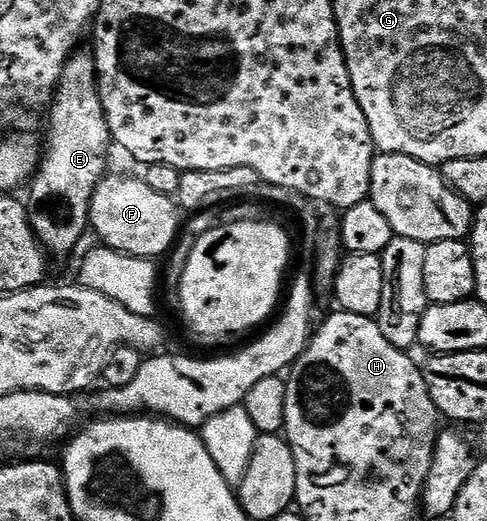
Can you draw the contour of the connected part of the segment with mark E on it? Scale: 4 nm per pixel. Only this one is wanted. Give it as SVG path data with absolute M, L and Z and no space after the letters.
M77 50L68 57L66 66L62 70L62 78L60 79L60 85L56 87L56 95L52 98L50 105L50 111L48 116L48 148L43 149L40 163L36 170L36 175L32 177L30 183L27 185L26 191L28 191L28 200L26 199L26 207L28 209L28 221L30 226L34 230L36 240L44 249L45 253L49 257L55 258L55 256L68 256L76 248L76 243L83 238L84 235L89 235L90 225L88 223L88 214L90 210L90 202L92 201L92 195L96 187L100 185L101 180L104 179L108 168L108 147L113 147L114 141L110 134L110 126L106 122L106 114L102 110L102 98L100 97L100 85L98 83L98 77L96 74L96 58L91 51L84 52L85 50Z

